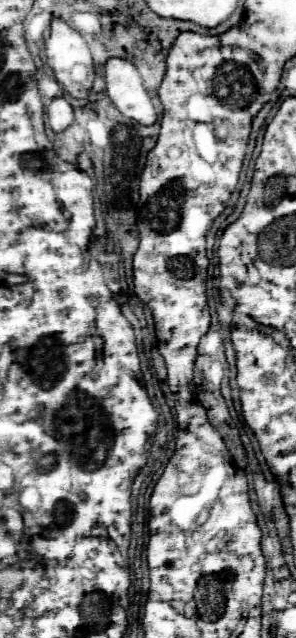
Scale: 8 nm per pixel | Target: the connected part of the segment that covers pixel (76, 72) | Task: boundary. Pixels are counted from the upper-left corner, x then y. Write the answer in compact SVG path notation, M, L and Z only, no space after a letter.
M54 19L52 21L52 33L46 39L46 57L48 67L54 71L56 79L62 83L62 87L76 99L88 97L88 91L92 89L94 83L94 61L90 55L88 45L84 43L82 35L74 31L66 21Z

